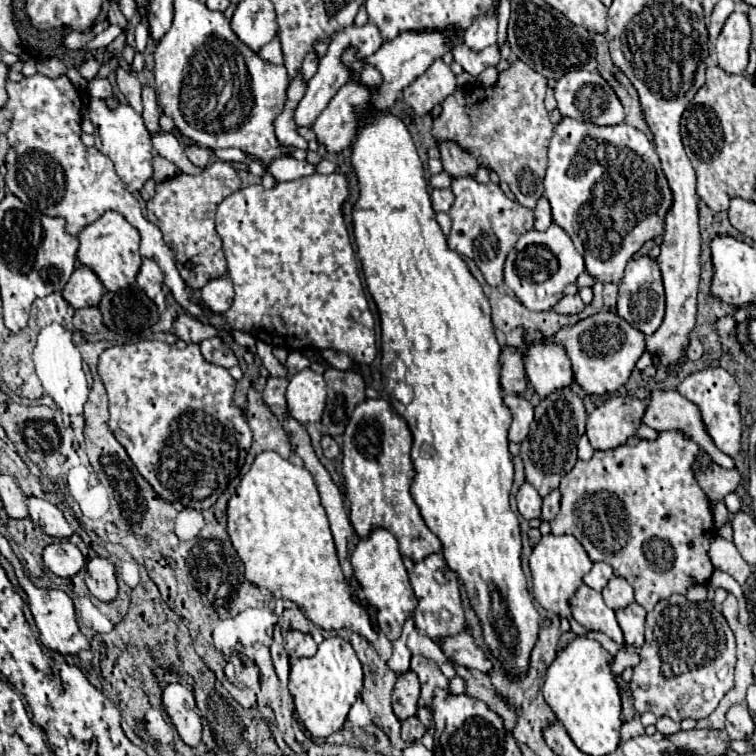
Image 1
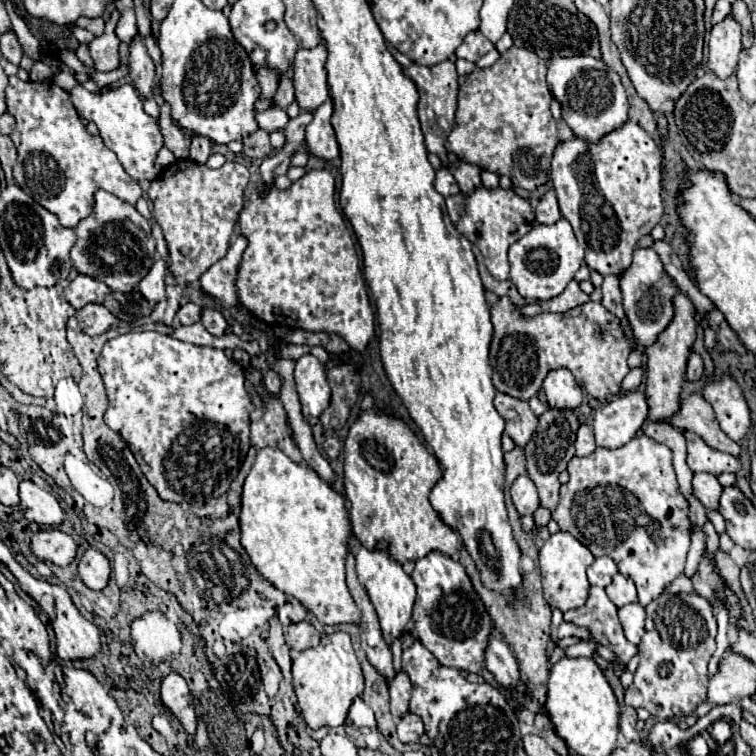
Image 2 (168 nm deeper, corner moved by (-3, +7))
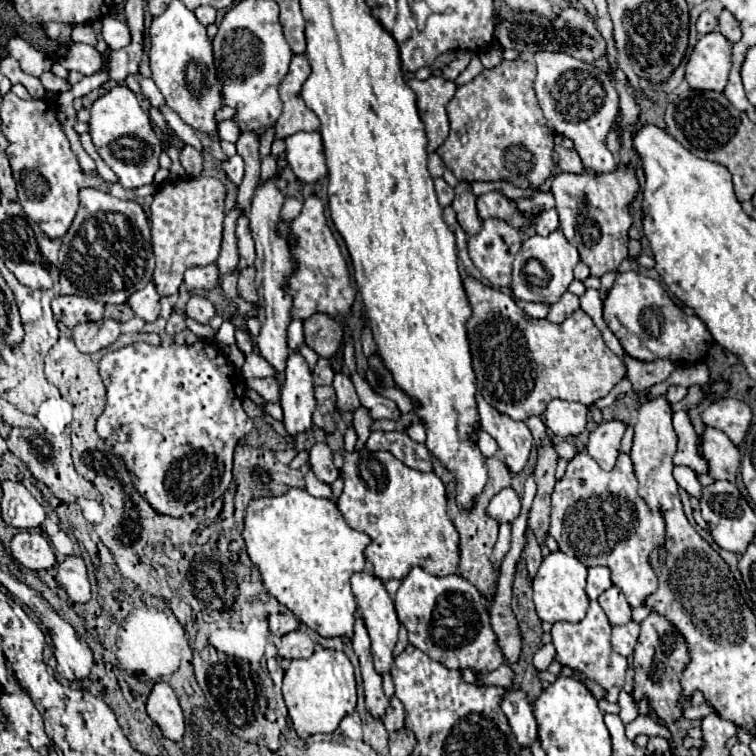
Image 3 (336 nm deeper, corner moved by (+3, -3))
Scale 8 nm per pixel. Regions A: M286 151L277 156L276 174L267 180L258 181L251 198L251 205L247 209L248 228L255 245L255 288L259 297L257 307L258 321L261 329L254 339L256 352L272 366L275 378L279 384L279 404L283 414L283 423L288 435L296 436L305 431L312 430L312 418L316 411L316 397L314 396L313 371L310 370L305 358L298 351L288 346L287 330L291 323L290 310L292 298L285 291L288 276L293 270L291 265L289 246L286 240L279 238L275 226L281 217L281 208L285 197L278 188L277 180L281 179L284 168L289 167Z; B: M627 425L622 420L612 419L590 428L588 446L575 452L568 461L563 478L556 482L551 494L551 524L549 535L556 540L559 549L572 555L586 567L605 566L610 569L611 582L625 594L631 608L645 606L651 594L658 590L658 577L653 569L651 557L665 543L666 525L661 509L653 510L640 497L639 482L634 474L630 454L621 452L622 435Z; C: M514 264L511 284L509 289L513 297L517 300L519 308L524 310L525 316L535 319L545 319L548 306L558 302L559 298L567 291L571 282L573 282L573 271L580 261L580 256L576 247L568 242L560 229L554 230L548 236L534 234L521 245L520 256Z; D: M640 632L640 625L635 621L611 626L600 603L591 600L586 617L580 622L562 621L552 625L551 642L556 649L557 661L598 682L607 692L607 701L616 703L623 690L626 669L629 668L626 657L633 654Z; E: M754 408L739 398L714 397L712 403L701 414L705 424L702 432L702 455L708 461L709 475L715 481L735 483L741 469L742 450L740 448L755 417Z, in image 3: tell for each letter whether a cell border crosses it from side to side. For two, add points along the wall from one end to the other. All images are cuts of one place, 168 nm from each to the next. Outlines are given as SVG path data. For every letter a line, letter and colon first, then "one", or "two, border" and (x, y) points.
A: two, border (293, 351), (284, 362), (284, 380), (280, 388)
B: two, border (584, 449), (603, 469), (607, 470), (613, 466), (615, 459), (621, 452)
C: two, border (517, 301), (542, 302), (547, 306)
D: two, border (612, 626), (610, 631), (611, 647), (625, 657)
E: two, border (705, 426), (710, 425), (719, 429), (739, 446)

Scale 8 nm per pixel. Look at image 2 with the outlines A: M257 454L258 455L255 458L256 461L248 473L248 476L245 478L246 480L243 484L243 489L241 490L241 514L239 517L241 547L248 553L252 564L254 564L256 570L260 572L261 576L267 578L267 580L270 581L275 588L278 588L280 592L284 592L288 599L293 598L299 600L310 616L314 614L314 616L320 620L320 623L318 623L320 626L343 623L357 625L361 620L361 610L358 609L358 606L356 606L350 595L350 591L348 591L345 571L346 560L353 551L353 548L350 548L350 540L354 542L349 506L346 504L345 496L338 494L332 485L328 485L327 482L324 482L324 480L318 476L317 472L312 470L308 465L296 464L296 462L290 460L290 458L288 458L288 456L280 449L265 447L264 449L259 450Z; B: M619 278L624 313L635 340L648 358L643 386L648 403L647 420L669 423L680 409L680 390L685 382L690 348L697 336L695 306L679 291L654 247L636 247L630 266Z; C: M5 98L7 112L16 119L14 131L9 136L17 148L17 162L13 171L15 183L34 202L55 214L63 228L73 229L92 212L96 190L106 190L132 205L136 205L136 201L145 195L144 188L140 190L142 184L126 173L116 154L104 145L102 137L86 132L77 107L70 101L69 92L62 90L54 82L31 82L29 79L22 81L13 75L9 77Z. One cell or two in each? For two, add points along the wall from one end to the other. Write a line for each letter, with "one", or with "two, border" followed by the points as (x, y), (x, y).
A: one
B: two, border (679, 291), (673, 298), (673, 317), (669, 324), (659, 334), (654, 343), (642, 348)
C: one

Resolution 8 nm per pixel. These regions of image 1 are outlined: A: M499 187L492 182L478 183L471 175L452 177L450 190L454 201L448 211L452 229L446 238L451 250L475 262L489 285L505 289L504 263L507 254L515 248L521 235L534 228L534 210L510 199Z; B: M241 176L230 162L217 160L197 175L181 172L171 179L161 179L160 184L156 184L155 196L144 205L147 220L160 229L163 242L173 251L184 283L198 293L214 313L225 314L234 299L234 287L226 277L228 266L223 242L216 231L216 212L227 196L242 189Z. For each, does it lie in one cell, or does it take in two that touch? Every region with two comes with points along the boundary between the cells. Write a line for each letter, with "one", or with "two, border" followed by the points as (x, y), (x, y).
A: one
B: two, border (225, 276), (212, 278), (199, 293)

